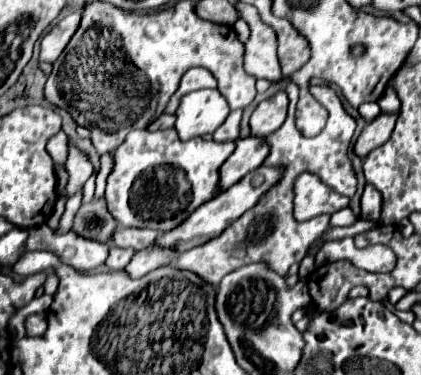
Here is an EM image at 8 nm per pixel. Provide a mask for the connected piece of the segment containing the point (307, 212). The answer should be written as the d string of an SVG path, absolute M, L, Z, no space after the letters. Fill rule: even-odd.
M302 172L294 182L294 216L296 220L310 220L318 214L334 214L348 206L350 198L336 194L322 180L310 172Z

